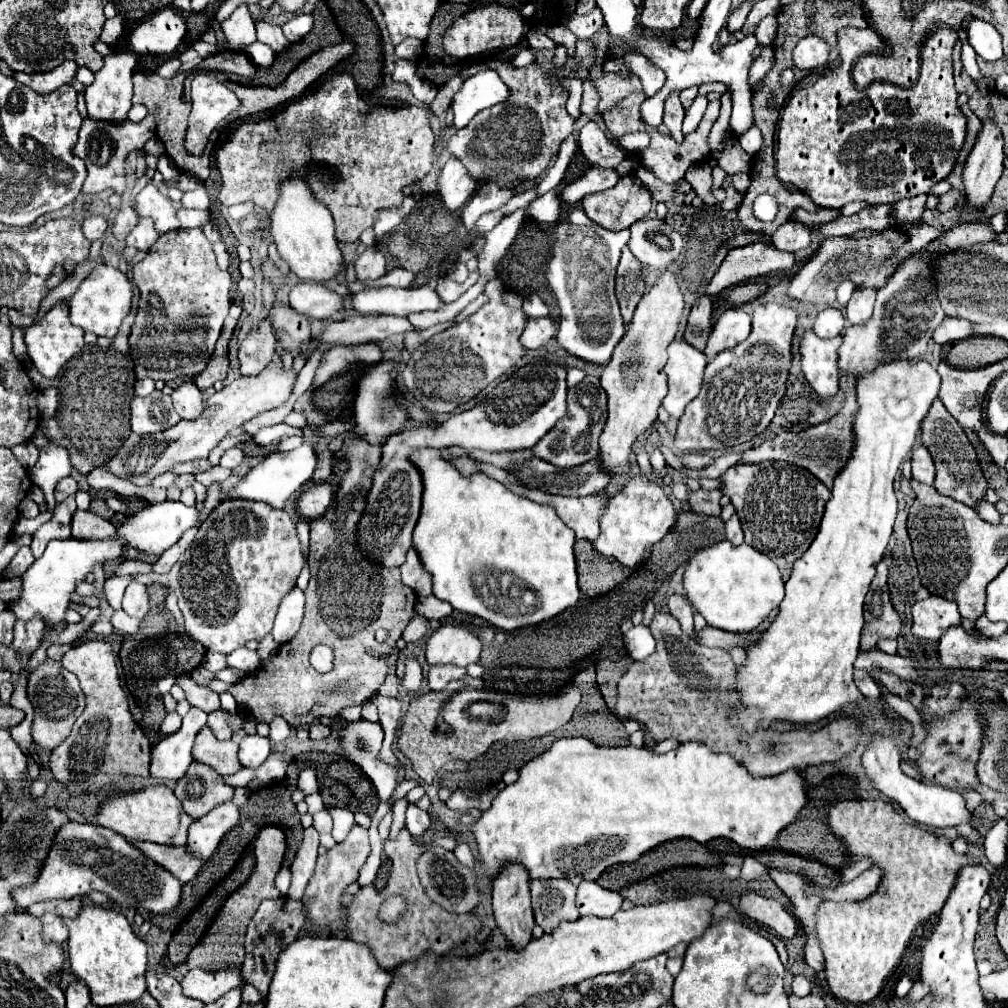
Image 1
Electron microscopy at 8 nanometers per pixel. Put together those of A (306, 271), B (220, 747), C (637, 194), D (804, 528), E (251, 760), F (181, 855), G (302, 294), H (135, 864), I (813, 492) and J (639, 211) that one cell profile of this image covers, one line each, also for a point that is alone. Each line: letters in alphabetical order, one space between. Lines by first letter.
A
B
C J
D I
E
F
G
H

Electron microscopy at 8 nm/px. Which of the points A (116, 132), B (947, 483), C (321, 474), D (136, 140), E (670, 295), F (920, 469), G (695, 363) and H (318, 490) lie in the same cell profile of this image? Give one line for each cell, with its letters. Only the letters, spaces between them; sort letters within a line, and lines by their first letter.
A D
B
C
E
F
G
H

